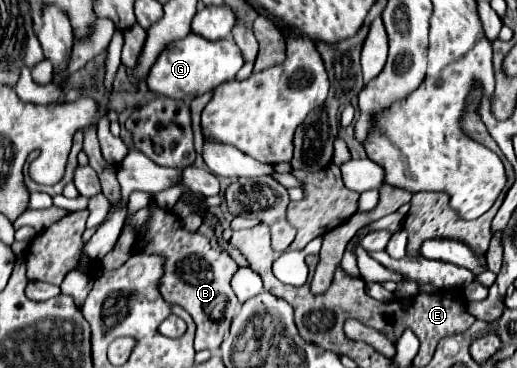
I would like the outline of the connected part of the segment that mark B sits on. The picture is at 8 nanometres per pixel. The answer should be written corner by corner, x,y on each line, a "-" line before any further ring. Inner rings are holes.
151,198
149,202
151,222
147,222
147,246
141,246
143,254
157,254
163,262
163,276
159,282
159,292
163,300
171,306
181,306
195,320
195,350
217,350
223,342
223,336
229,330
237,298
229,286
237,262
231,256
221,254
203,234
189,234
179,224
179,218
165,210

